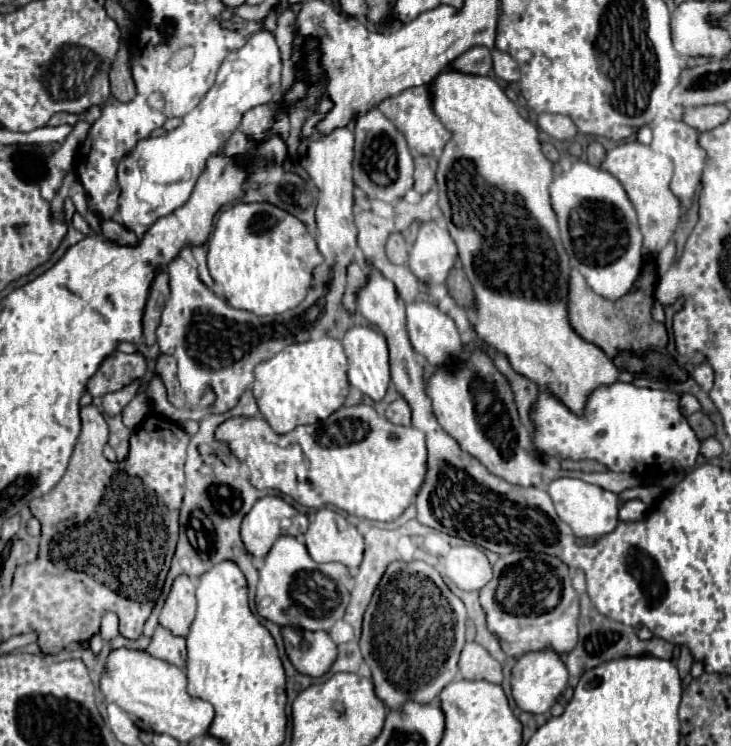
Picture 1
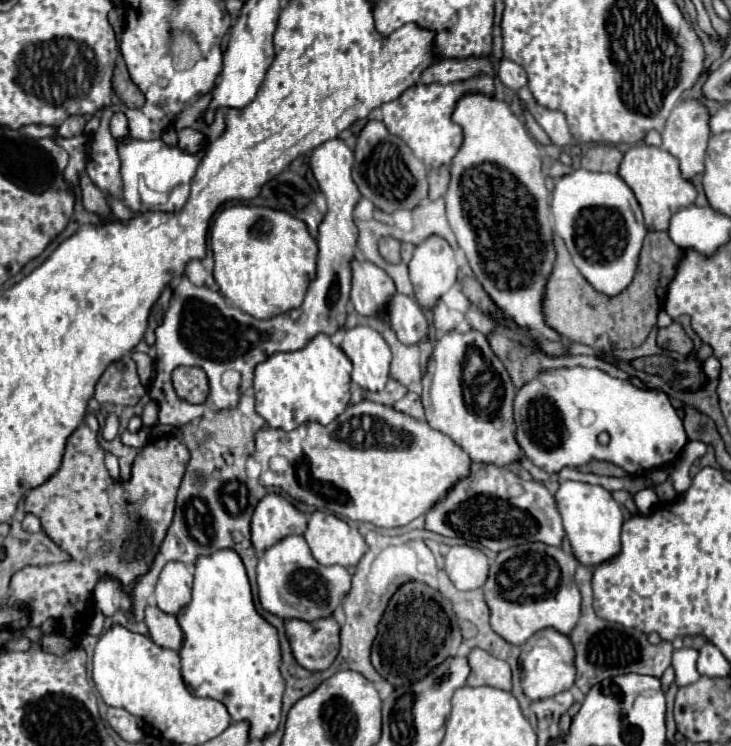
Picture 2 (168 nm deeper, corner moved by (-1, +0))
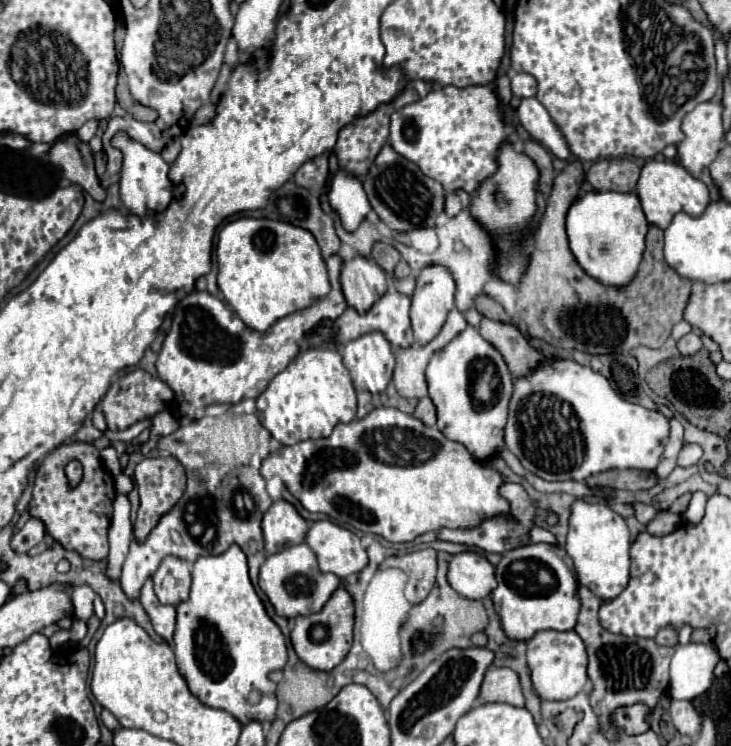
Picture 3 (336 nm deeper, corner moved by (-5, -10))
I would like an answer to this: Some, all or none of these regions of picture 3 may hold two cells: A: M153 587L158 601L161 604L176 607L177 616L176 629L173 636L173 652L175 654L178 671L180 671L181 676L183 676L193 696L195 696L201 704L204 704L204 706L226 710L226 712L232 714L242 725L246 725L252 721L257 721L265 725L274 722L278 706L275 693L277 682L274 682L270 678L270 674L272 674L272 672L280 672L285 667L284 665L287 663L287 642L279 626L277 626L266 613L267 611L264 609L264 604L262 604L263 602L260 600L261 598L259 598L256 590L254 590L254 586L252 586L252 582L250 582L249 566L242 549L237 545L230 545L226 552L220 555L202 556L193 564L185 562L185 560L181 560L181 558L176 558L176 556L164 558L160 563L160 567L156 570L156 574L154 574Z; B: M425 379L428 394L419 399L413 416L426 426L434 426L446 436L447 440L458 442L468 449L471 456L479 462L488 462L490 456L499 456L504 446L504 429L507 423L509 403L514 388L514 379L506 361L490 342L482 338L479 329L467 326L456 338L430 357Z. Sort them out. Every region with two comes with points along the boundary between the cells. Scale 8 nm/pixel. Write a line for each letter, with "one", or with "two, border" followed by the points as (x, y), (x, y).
A: two, border (192, 564), (188, 597), (177, 607)
B: two, border (427, 394), (435, 409), (435, 424)

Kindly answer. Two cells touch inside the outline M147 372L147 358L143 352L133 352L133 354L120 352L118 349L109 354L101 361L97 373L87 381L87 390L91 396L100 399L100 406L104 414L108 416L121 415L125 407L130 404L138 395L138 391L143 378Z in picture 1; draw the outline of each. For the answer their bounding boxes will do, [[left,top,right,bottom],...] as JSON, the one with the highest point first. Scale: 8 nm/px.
[[87,349,147,399],[100,379,143,416]]

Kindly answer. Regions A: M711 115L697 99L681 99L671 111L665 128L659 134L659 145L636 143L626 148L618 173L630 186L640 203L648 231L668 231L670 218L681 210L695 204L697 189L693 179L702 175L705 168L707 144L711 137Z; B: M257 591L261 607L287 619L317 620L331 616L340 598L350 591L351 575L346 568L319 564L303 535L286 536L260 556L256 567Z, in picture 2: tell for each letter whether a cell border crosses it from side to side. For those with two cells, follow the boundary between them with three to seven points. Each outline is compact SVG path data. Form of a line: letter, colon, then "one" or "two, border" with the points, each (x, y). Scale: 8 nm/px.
A: two, border (659, 144), (677, 159), (681, 173), (691, 180)
B: one

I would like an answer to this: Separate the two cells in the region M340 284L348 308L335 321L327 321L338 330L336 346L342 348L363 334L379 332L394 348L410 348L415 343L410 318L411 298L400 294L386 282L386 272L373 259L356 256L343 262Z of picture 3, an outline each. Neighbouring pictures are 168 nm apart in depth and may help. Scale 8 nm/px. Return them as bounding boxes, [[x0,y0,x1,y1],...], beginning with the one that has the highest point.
[[340,256,391,315],[327,287,415,348]]

